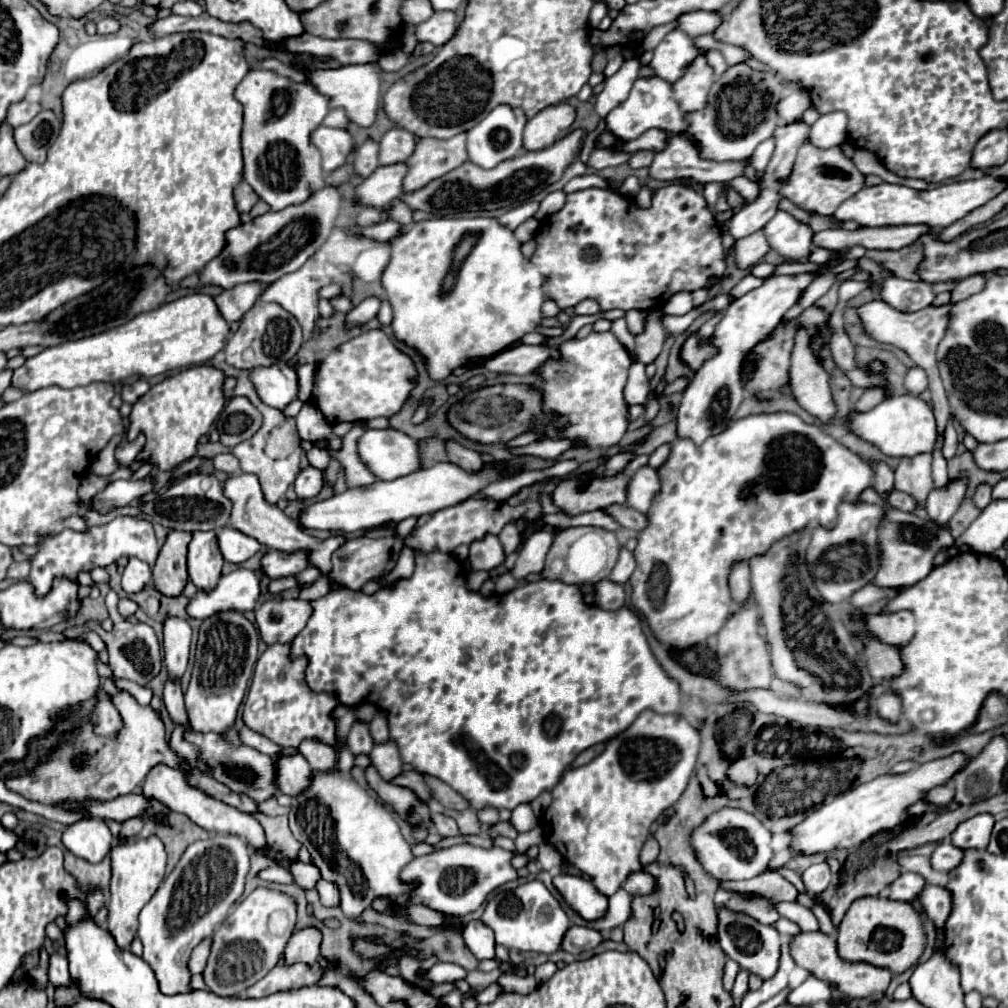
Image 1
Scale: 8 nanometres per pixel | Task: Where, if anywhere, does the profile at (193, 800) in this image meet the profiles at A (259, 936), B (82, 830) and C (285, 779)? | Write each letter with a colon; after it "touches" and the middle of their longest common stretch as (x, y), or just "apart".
A: apart
B: apart
C: apart

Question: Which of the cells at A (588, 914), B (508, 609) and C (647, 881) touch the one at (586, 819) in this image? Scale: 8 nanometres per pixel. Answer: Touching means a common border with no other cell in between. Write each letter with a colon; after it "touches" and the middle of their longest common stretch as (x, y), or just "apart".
A: touches (592, 883)
B: touches (638, 716)
C: touches (627, 874)

